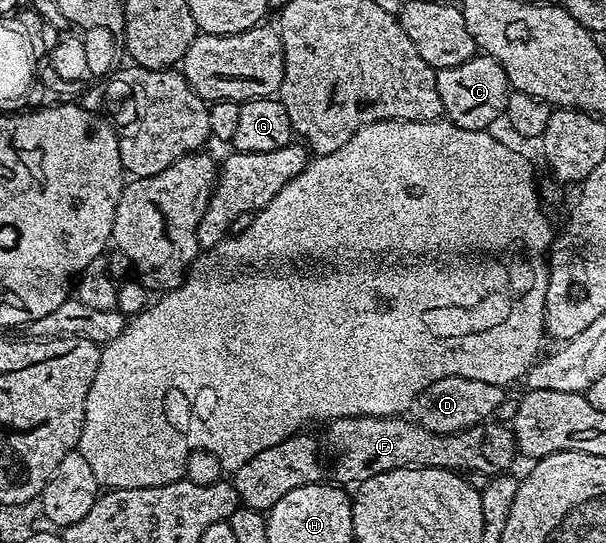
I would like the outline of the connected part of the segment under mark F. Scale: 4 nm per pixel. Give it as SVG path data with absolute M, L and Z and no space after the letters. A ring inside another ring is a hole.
M403 415L347 416L341 420L333 420L327 425L328 444L336 451L332 464L328 461L328 456L324 453L318 437L297 434L278 442L278 446L270 446L270 450L261 450L260 453L254 454L250 462L242 462L242 466L231 473L230 482L238 490L243 507L267 510L274 506L274 502L278 502L278 498L290 494L290 490L298 490L298 486L307 484L319 484L332 476L336 476L332 478L340 486L355 486L374 474L386 474L390 470L402 470L403 468L445 468L461 474L481 472L491 478L507 473L511 469L508 467L511 466L512 459L518 456L516 435L512 433L507 423L485 422L472 425L458 433L432 433L415 419L412 419L413 421L404 419L408 418Z

